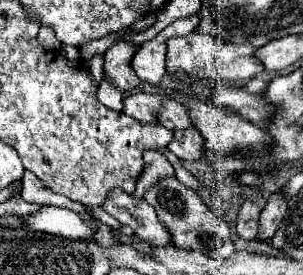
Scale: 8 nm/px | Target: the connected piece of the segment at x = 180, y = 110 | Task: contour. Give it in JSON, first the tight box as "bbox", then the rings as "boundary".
{"bbox":[157,101,191,131],"boundary":[[[163,101],[163,107],[159,109],[157,113],[159,121],[163,127],[175,131],[175,129],[185,129],[191,125],[189,121],[189,115],[187,115],[187,109],[179,103],[173,103],[173,101]]]}

